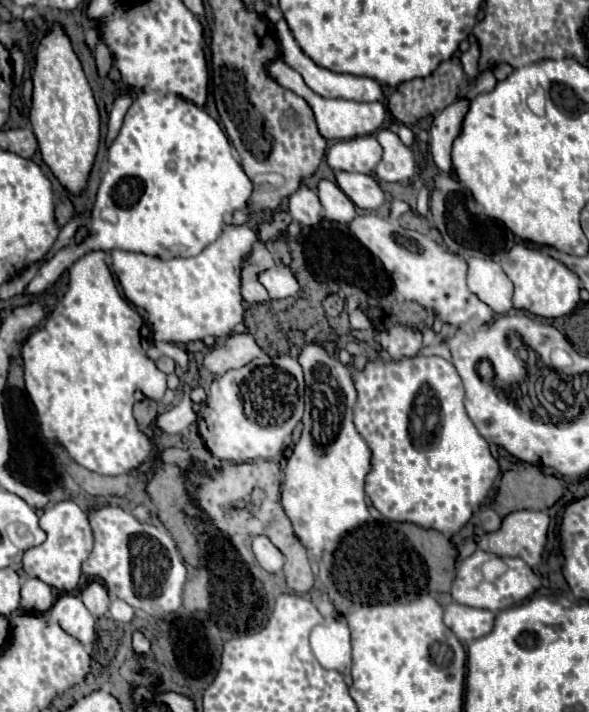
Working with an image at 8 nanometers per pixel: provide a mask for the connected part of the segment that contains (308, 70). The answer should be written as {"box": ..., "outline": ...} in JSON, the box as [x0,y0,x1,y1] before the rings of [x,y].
{"box":[276,20,384,102],"outline":[[[280,20],[276,24],[276,34],[278,34],[278,40],[280,40],[280,48],[284,52],[282,60],[288,62],[288,66],[292,66],[294,70],[298,70],[304,78],[304,82],[316,92],[320,94],[322,98],[346,98],[346,100],[356,100],[356,102],[380,102],[384,100],[384,94],[382,94],[382,84],[374,78],[368,78],[368,76],[354,76],[354,74],[338,74],[338,72],[332,72],[328,68],[322,68],[318,66],[312,58],[308,58],[302,48],[298,46],[296,38],[292,36],[288,24],[284,20]]]}

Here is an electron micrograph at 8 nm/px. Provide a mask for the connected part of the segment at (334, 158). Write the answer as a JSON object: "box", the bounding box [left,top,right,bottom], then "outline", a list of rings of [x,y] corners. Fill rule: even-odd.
{"box":[326,136,382,174],"outline":[[[358,136],[352,140],[338,140],[326,152],[326,162],[332,172],[360,172],[372,174],[380,162],[382,148],[376,136]]]}

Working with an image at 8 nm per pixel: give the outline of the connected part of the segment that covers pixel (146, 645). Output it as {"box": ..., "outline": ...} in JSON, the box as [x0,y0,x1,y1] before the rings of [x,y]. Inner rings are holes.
{"box":[132,632,152,656],"outline":[[[134,632],[132,634],[132,646],[134,646],[134,652],[138,656],[150,656],[152,650],[150,650],[150,642],[148,638],[142,634],[142,632]]]}

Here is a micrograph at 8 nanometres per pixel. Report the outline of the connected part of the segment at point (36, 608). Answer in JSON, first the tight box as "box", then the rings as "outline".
{"box":[22,578,54,612],"outline":[[[24,578],[22,582],[22,608],[28,612],[46,612],[54,604],[54,592],[52,586],[38,578]]]}

